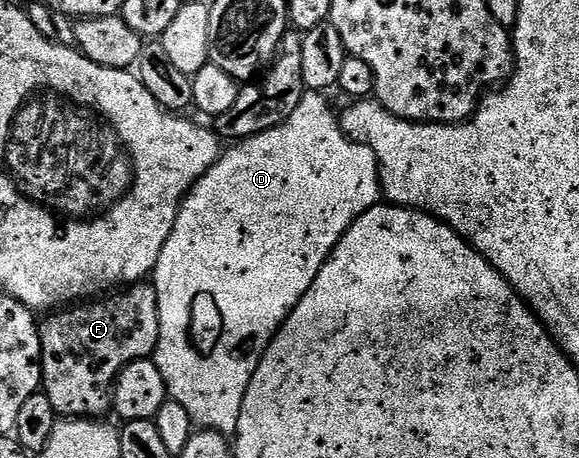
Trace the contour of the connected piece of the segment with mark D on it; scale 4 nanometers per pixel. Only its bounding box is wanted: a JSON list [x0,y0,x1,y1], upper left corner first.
[154,90,381,437]

